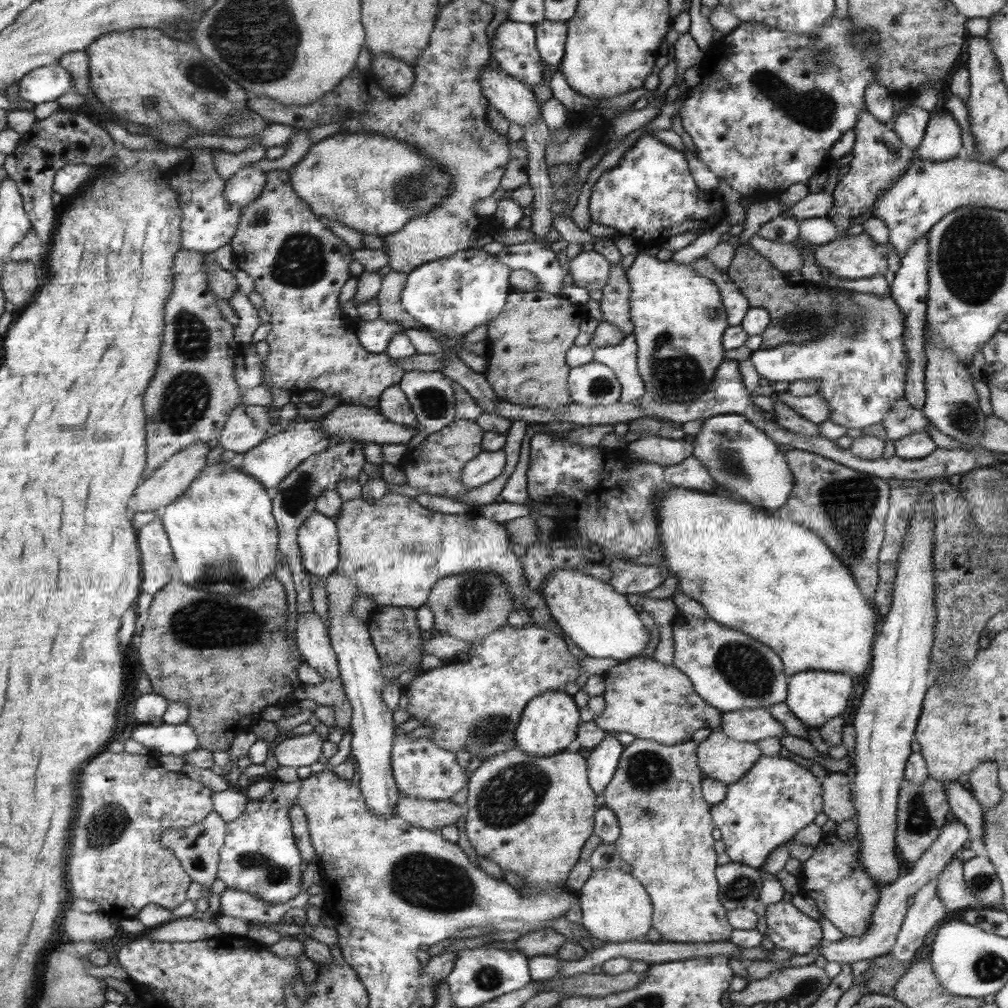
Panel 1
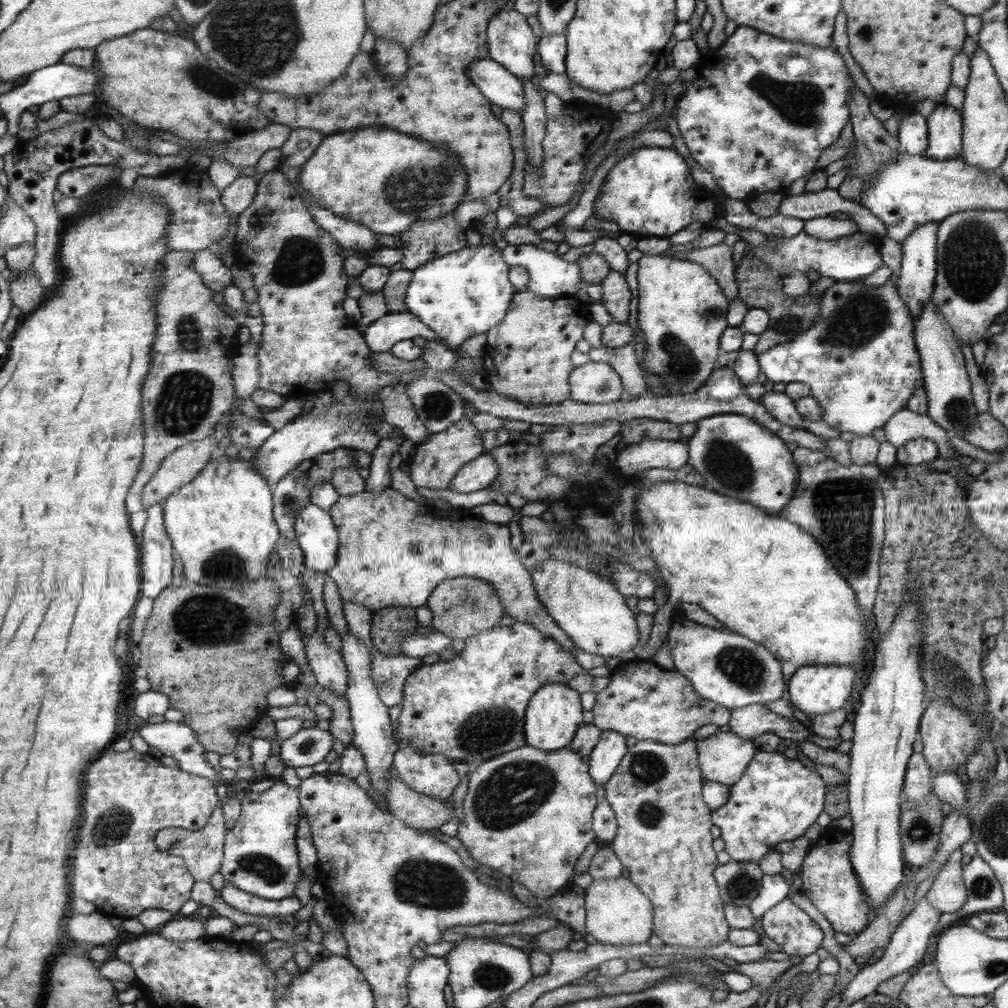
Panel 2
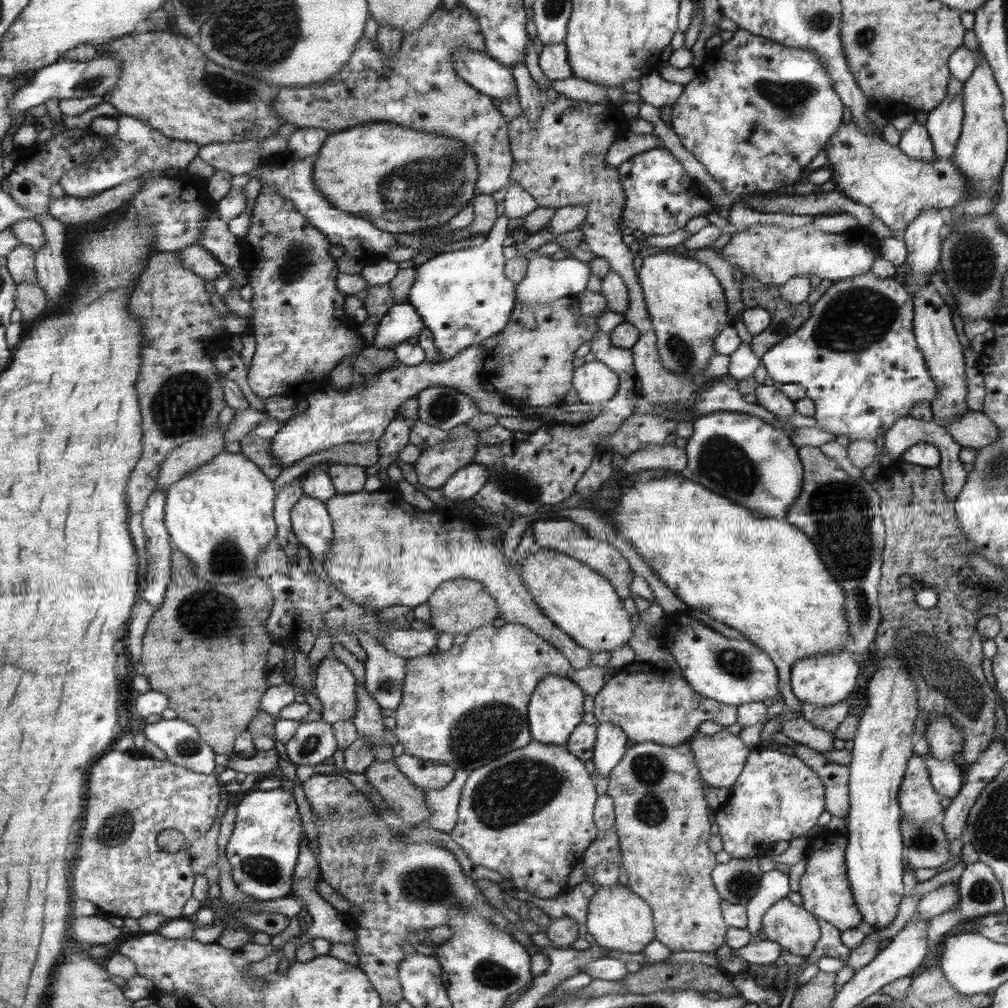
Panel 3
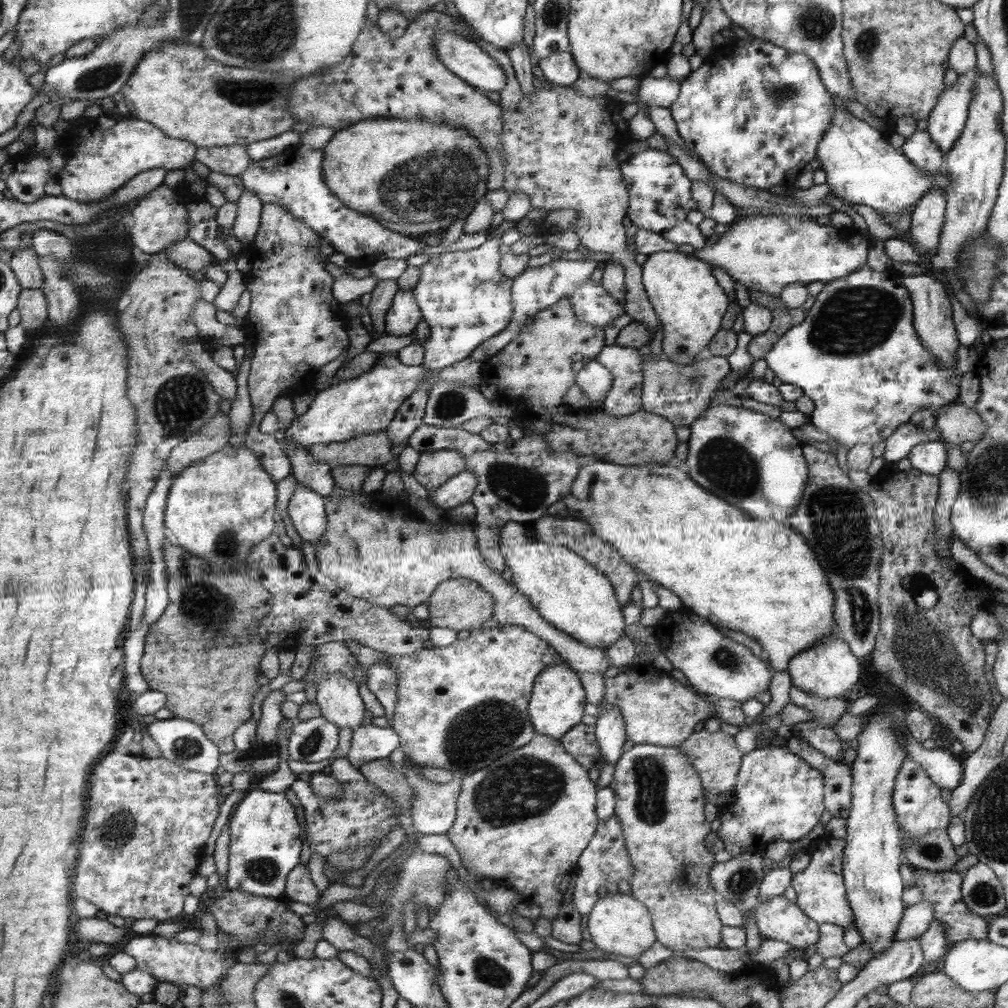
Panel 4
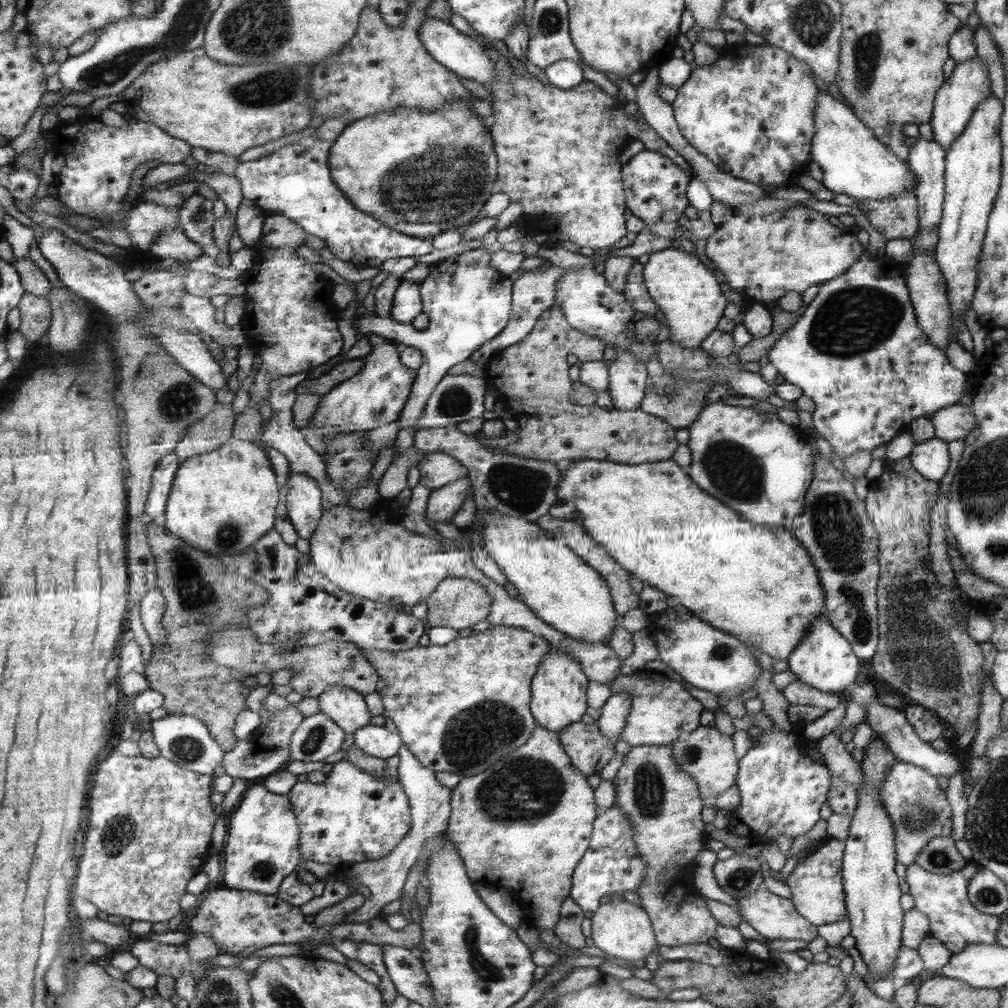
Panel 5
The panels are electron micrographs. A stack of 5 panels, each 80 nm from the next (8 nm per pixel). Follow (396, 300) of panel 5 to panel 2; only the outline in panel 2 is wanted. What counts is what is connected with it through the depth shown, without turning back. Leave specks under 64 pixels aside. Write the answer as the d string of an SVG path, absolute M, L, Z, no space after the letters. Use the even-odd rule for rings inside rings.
M407 310L401 314L387 313L380 316L369 324L362 336L363 343L367 344L367 349L371 353L388 352L395 342L411 340L413 337L440 343L433 330L429 330Z

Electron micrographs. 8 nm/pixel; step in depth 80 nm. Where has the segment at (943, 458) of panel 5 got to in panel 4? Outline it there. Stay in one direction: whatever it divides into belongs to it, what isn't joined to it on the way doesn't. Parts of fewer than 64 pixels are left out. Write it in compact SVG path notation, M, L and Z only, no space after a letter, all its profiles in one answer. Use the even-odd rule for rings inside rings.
M927 440L910 448L907 461L921 473L939 476L946 466L946 450L940 442Z

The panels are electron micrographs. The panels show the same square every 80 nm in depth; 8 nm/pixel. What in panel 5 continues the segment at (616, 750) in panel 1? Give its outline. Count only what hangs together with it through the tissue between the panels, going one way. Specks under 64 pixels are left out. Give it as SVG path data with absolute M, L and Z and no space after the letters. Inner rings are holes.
M616 692L616 694L611 694L599 709L600 715L595 723L601 736L604 736L612 744L620 740L620 732L626 726L625 721L630 711L629 707L628 694Z

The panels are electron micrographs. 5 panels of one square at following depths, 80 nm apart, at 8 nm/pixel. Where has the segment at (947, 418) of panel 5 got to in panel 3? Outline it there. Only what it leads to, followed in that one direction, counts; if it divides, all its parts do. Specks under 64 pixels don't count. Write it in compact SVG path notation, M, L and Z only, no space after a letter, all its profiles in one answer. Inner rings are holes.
M968 410L963 416L954 418L950 422L943 422L943 426L948 430L951 438L960 446L969 446L975 450L983 448L998 439L1000 435L998 426L981 411Z

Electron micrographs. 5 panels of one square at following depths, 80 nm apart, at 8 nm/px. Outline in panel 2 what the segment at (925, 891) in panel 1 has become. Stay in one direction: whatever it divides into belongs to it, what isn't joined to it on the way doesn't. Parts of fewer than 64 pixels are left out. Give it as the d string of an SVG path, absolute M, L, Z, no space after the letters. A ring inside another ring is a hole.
M925 896L921 897L911 911L900 919L900 923L889 937L889 945L885 947L883 955L874 963L861 967L856 972L841 994L841 1000L845 1000L850 1005L852 1002L873 993L877 984L882 980L887 980L890 976L895 976L904 970L914 970L913 965L917 964L923 956L929 936L934 932L942 916L943 914L929 904Z

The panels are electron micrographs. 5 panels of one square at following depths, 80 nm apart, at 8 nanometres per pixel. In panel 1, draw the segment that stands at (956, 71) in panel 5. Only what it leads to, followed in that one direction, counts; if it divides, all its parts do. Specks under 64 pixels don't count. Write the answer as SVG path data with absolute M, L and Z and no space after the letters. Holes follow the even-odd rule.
M950 113L933 114L916 146L918 158L929 162L943 162L962 154L961 129Z

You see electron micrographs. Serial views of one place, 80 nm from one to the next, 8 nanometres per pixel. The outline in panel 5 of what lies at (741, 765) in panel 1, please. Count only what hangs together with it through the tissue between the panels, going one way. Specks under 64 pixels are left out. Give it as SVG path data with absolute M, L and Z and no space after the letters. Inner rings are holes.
M698 726L687 736L677 739L669 746L672 750L672 756L679 764L679 768L689 773L698 784L698 791L702 794L703 805L713 806L713 798L717 794L721 794L723 790L727 790L729 786L733 786L735 780L735 772L737 772L737 758L733 752L733 742L729 735L721 734L713 727Z

